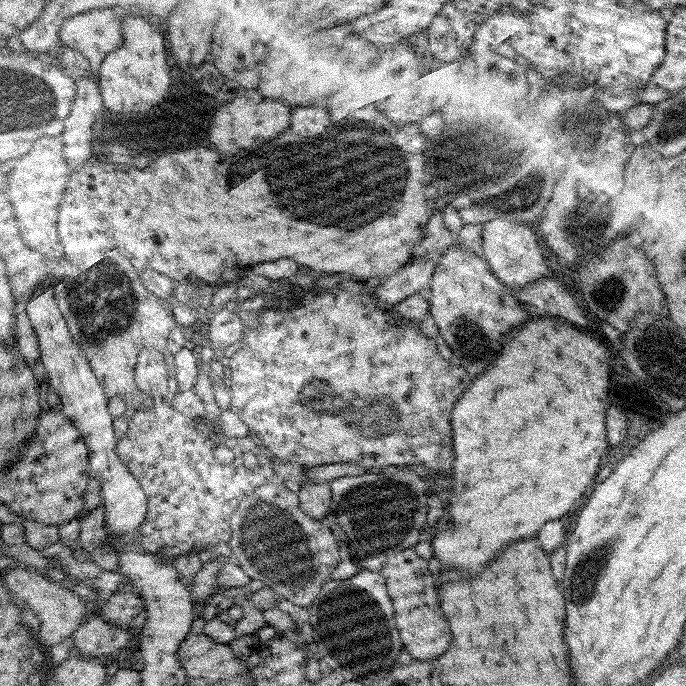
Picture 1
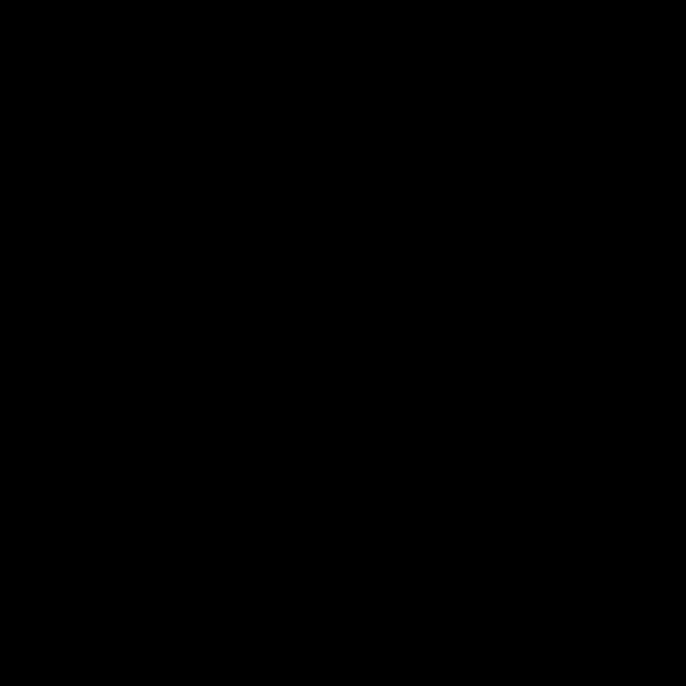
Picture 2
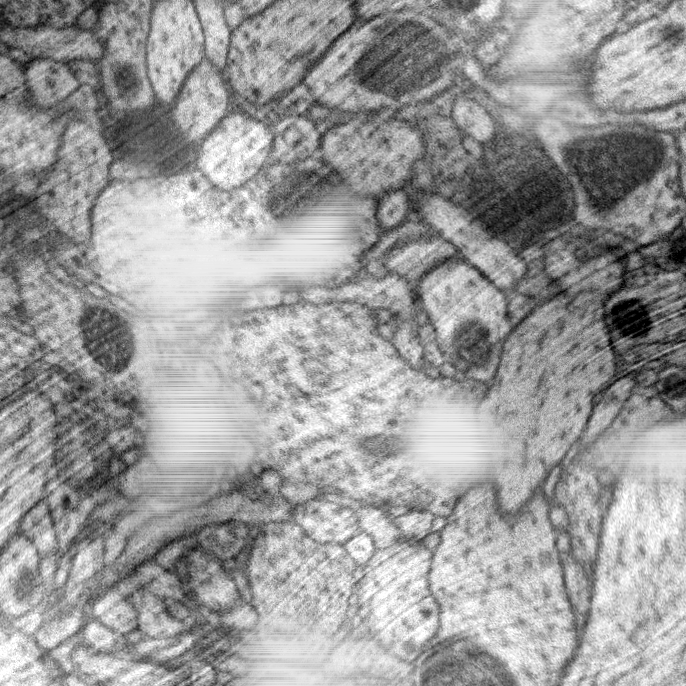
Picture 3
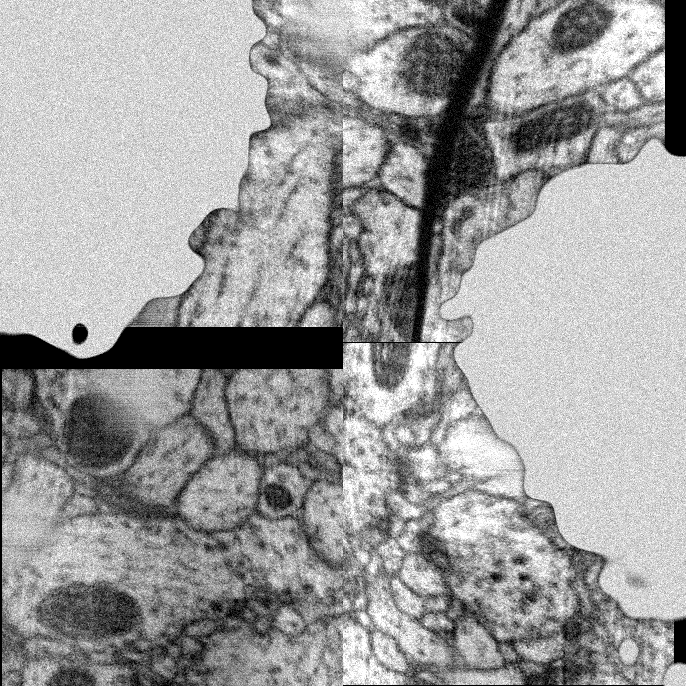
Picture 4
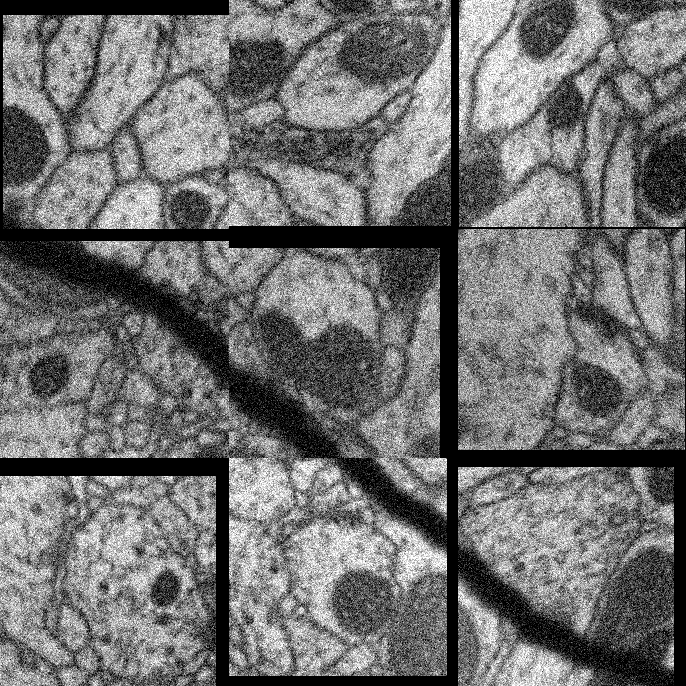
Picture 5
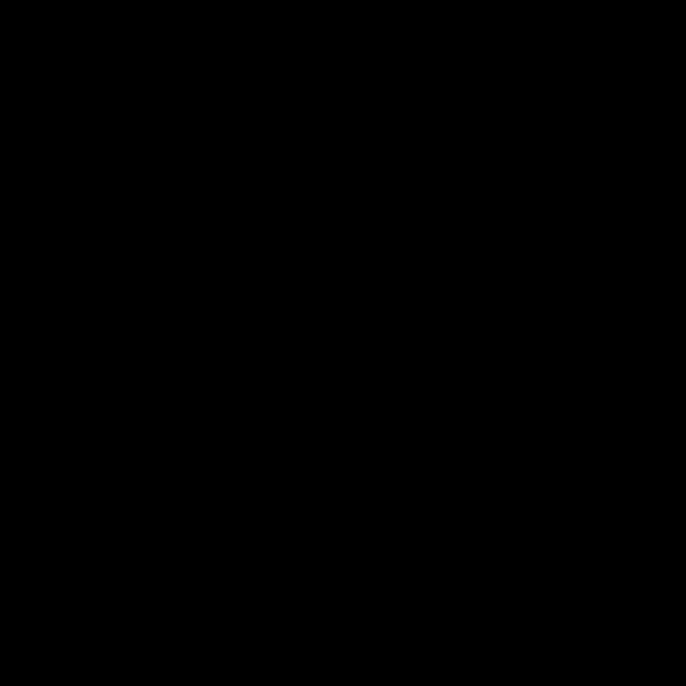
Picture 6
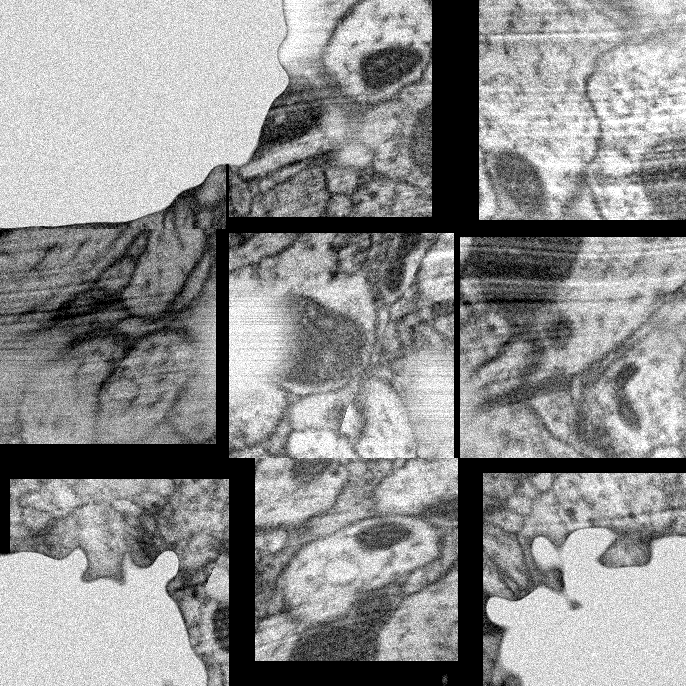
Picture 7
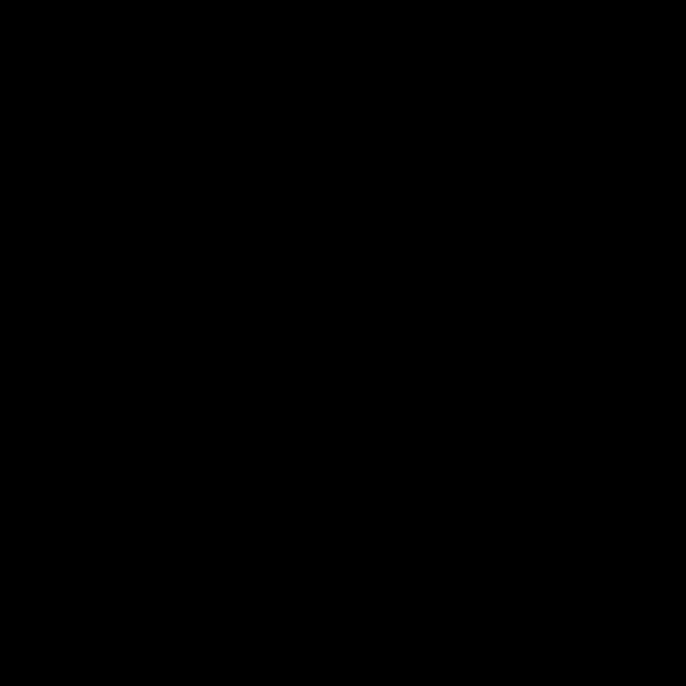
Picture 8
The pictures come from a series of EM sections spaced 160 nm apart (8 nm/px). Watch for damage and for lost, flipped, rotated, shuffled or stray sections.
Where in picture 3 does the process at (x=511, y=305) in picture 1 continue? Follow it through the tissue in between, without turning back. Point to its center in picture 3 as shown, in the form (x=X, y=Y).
(x=474, y=329)

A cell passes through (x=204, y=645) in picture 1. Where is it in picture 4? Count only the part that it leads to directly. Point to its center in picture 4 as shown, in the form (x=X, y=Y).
(x=420, y=647)

